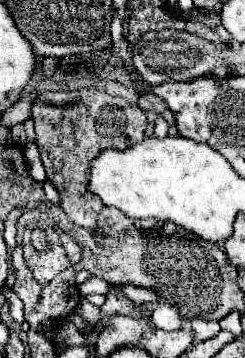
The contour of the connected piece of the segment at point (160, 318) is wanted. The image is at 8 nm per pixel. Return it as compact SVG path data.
M166 303L156 305L152 319L154 319L154 325L164 329L164 331L178 331L178 329L182 329L182 317L172 305L166 305Z

